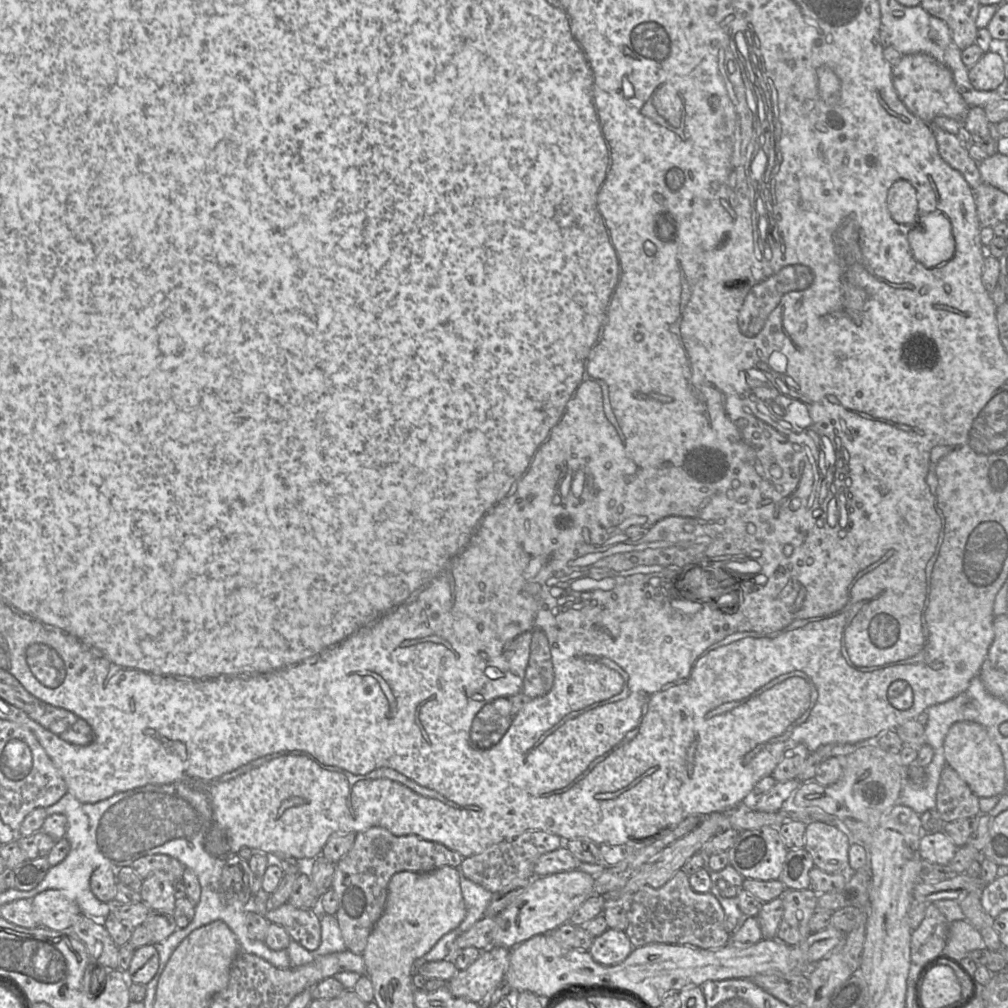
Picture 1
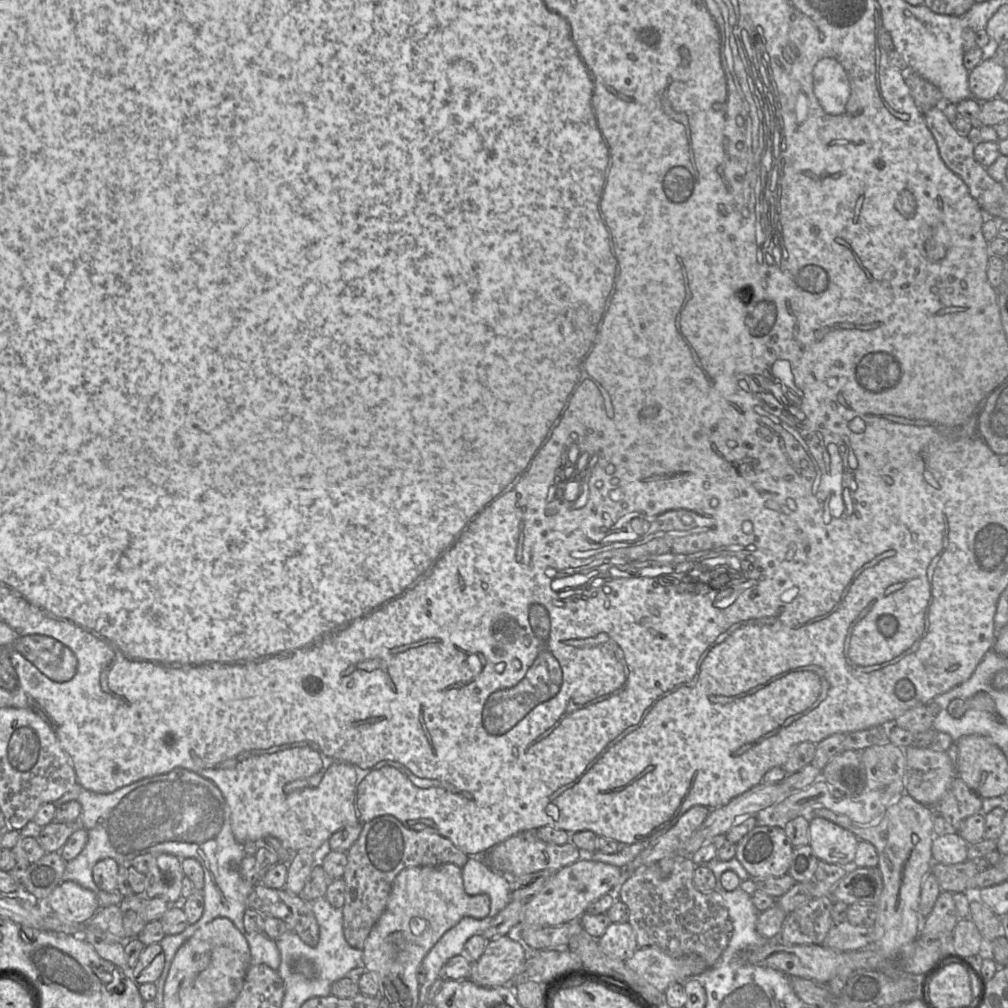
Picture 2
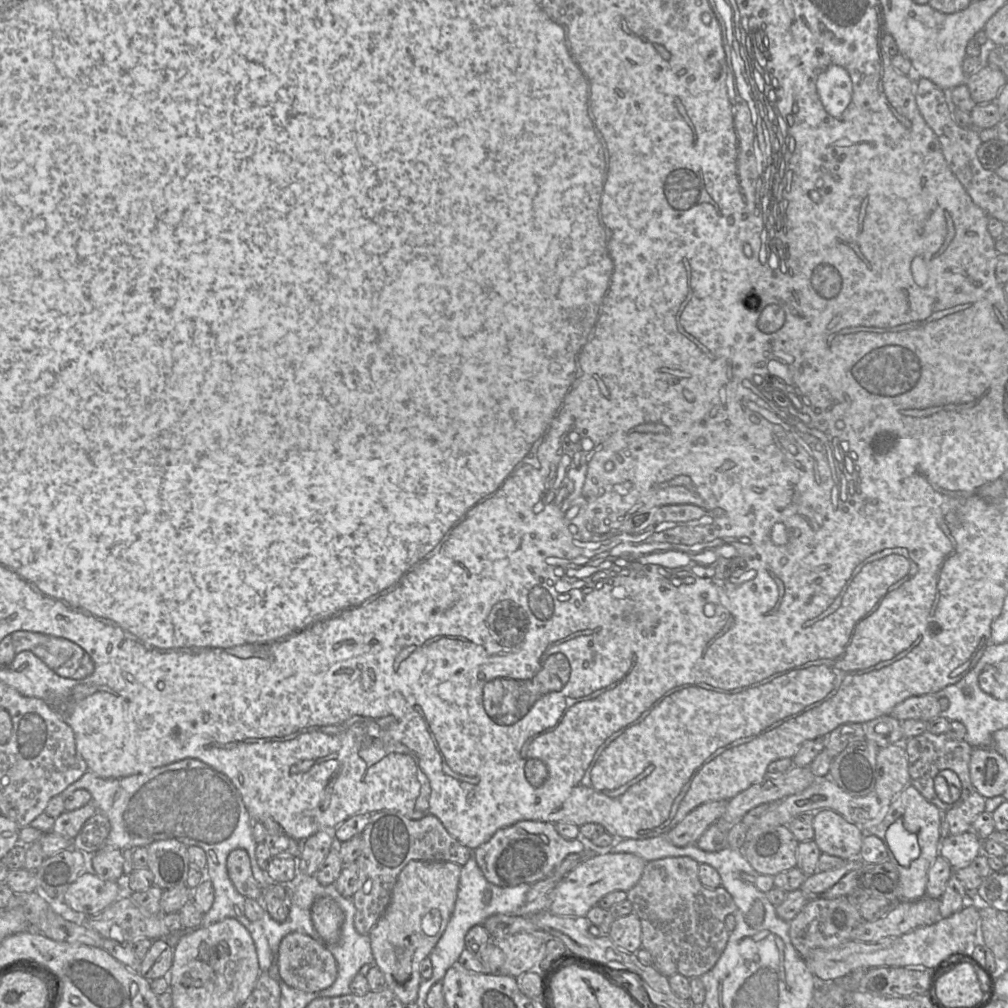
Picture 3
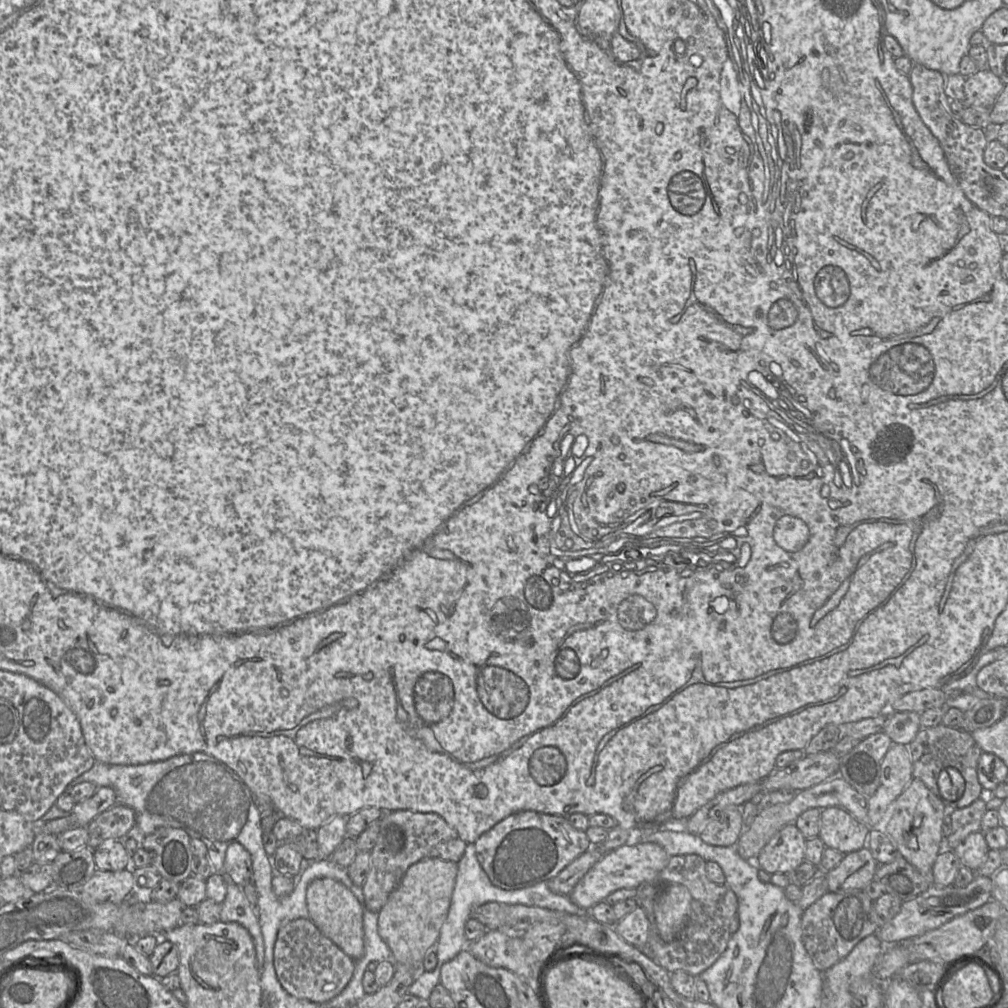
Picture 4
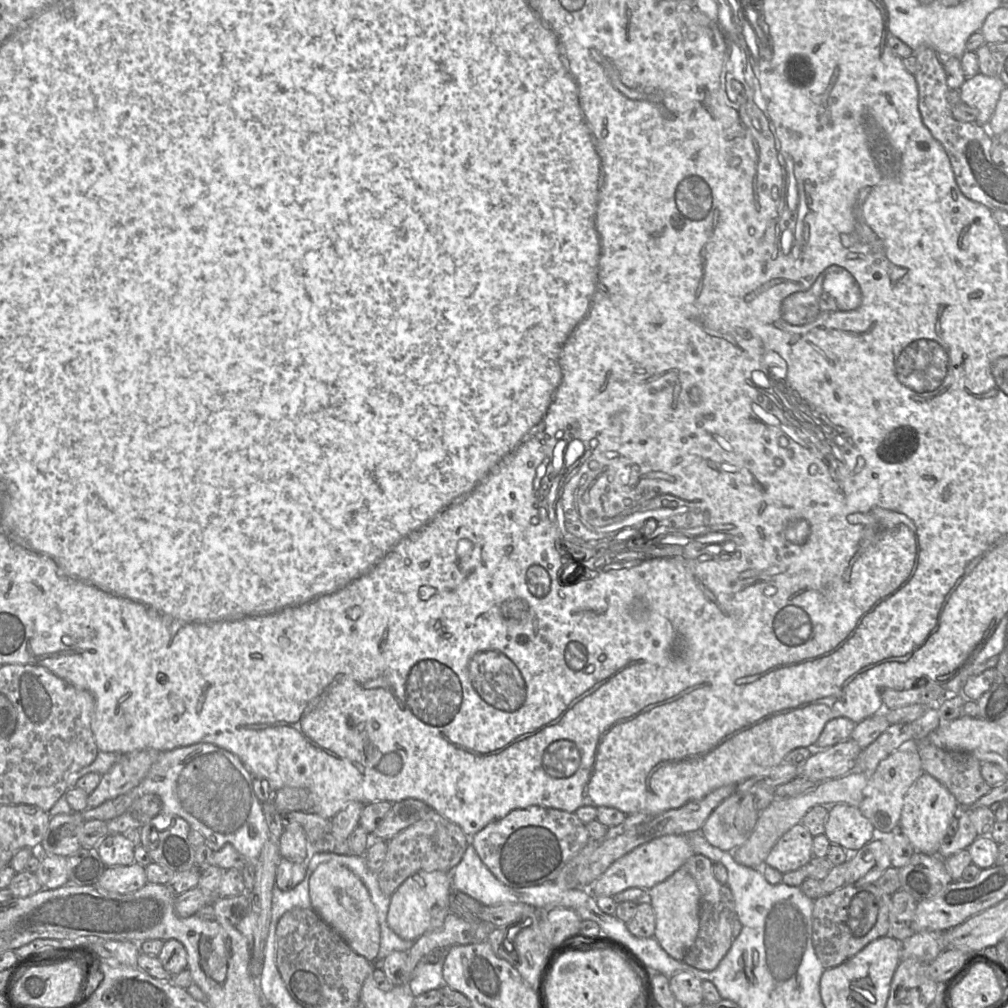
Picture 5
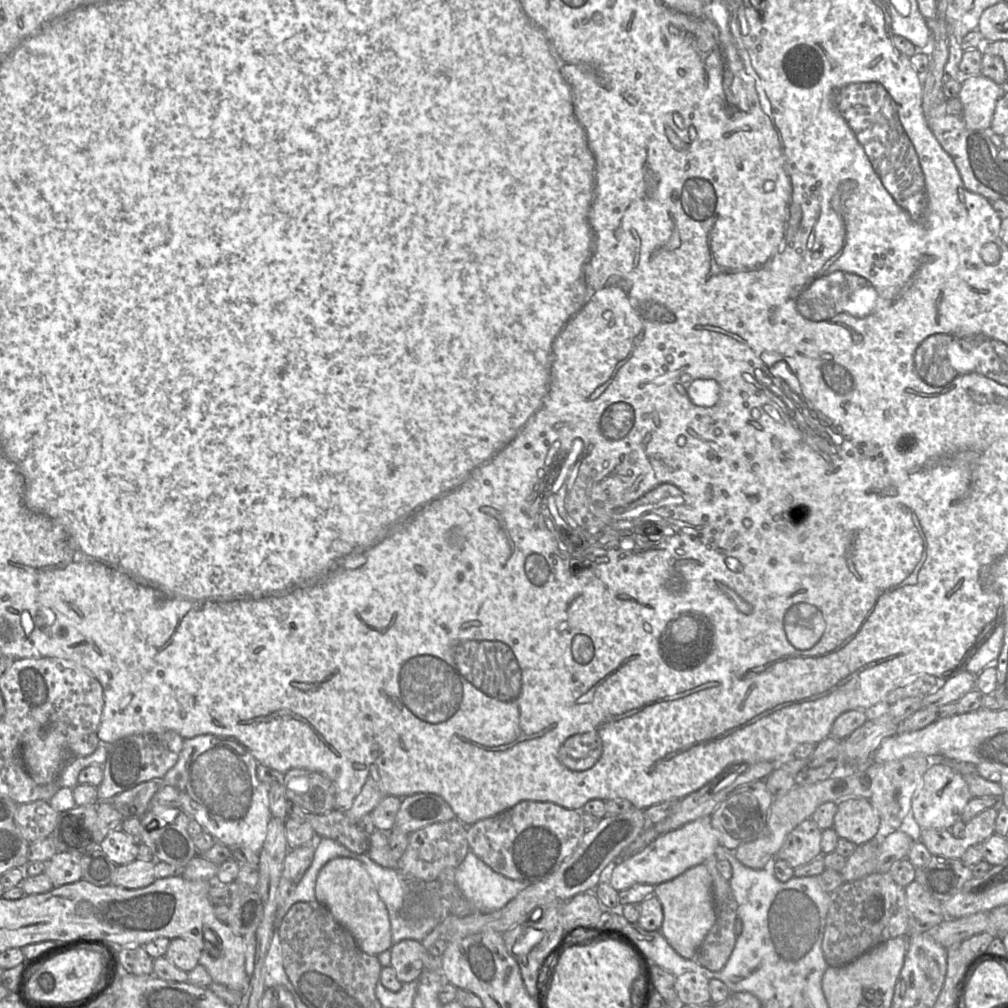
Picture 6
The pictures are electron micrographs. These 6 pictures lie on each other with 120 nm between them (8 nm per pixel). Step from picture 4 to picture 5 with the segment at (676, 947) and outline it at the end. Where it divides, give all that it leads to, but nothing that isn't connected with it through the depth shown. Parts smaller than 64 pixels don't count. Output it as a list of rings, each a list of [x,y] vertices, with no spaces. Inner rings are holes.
[[[695,853],[682,865],[682,867],[684,867],[688,871],[688,873],[694,878],[700,891],[699,931],[694,944],[687,951],[682,961],[702,971],[712,971],[717,968],[720,961],[729,951],[733,942],[733,921],[737,917],[736,904],[733,893],[727,884],[720,883],[714,877],[712,866],[713,862],[708,857],[702,854]]]

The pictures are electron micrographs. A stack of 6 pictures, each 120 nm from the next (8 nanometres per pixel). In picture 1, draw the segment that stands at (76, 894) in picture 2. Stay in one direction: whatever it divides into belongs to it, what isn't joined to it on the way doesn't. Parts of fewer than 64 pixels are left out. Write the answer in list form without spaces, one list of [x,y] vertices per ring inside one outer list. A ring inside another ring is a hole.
[[[55,889],[35,895],[31,902],[39,926],[51,930],[69,930],[82,913],[75,902]]]

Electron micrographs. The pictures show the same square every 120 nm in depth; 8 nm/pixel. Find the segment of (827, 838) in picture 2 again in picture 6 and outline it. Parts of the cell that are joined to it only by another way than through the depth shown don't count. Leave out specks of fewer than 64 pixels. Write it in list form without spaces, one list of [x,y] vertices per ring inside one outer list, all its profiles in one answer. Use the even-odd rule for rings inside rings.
[[[846,797],[837,803],[833,829],[839,838],[856,846],[873,840],[881,818],[871,803],[862,797]]]

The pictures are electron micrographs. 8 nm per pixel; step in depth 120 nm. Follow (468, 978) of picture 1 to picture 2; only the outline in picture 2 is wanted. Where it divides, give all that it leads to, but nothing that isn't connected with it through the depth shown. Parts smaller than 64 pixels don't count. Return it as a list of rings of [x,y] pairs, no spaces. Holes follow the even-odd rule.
[[[508,936],[489,941],[483,955],[472,963],[469,977],[482,987],[503,987],[525,968],[529,951],[519,941]]]

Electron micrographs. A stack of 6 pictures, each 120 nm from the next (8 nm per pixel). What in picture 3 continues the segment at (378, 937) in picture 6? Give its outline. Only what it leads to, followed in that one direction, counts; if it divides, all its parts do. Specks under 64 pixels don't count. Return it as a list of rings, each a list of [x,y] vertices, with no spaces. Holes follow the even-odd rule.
[[[327,896],[317,898],[311,907],[311,919],[323,943],[339,942],[344,912],[335,900]]]

